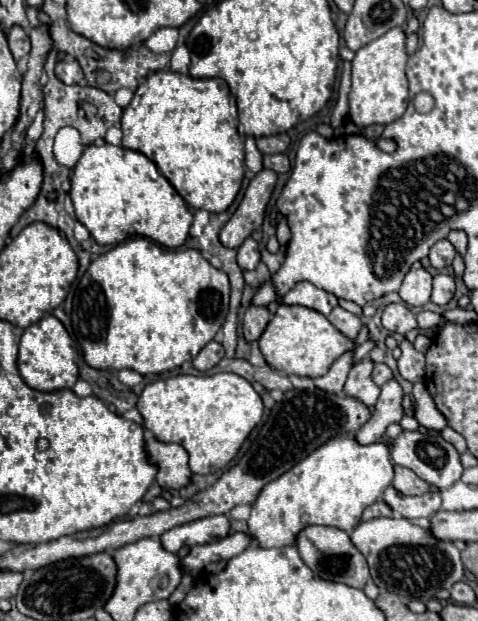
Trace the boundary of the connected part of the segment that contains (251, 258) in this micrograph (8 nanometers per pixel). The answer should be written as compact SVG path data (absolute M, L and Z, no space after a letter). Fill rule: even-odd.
M246 238L244 244L238 248L238 266L242 270L254 270L260 262L260 248L254 238Z

